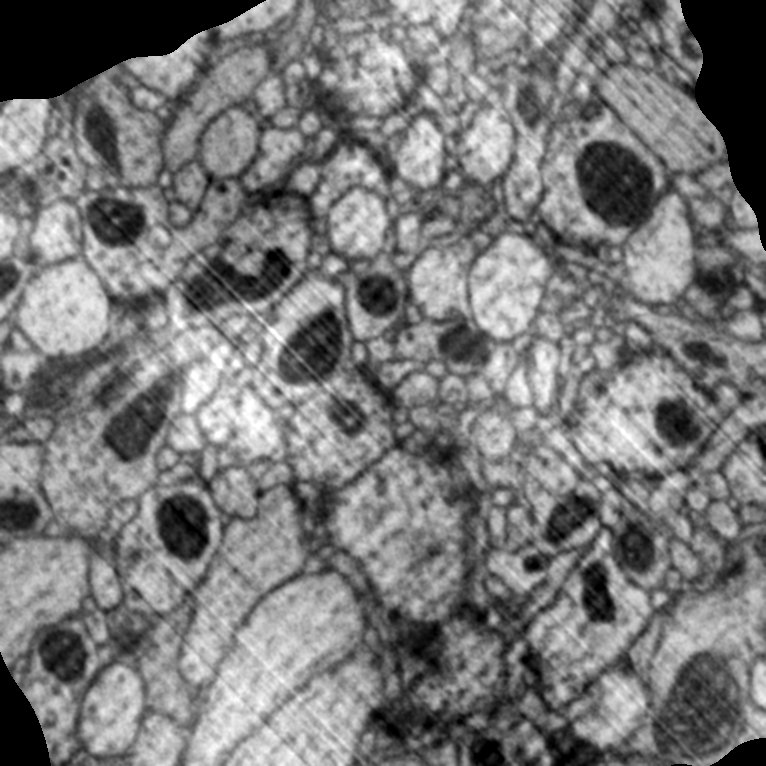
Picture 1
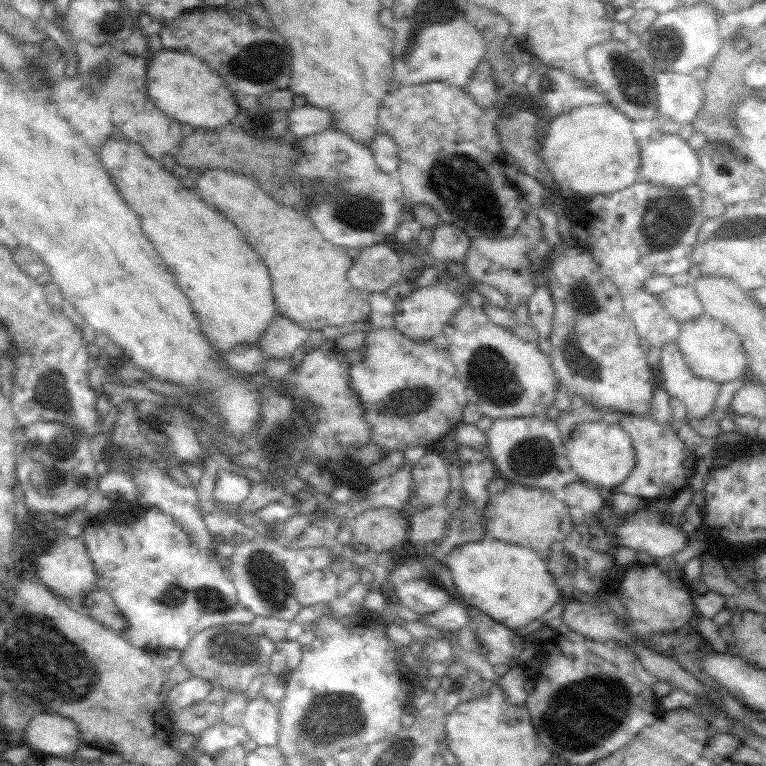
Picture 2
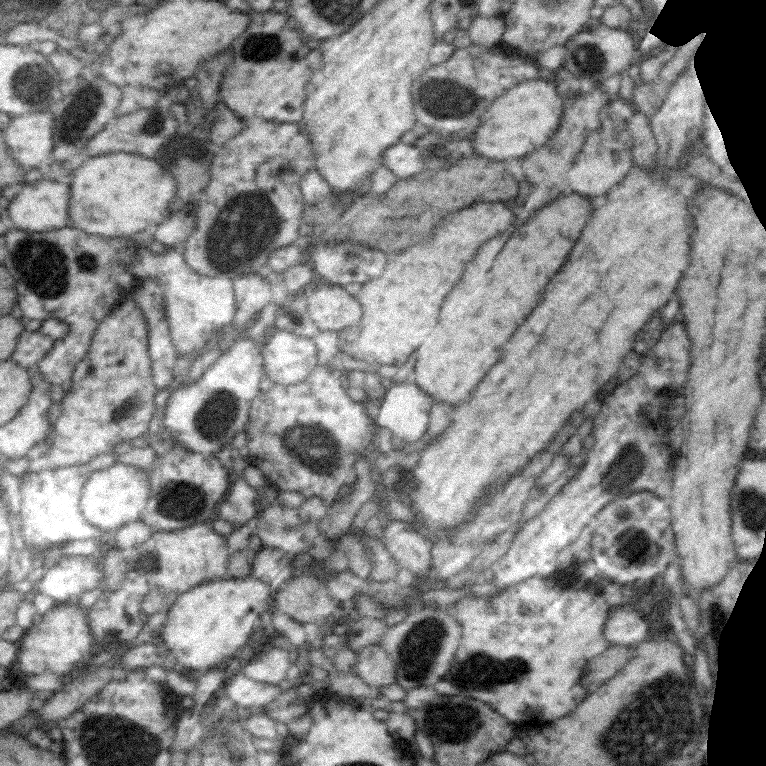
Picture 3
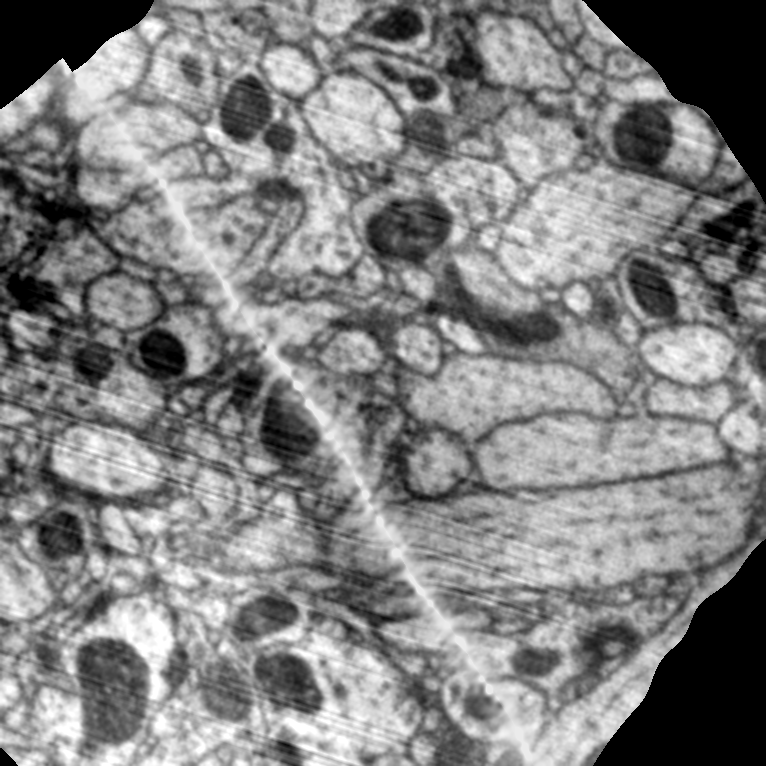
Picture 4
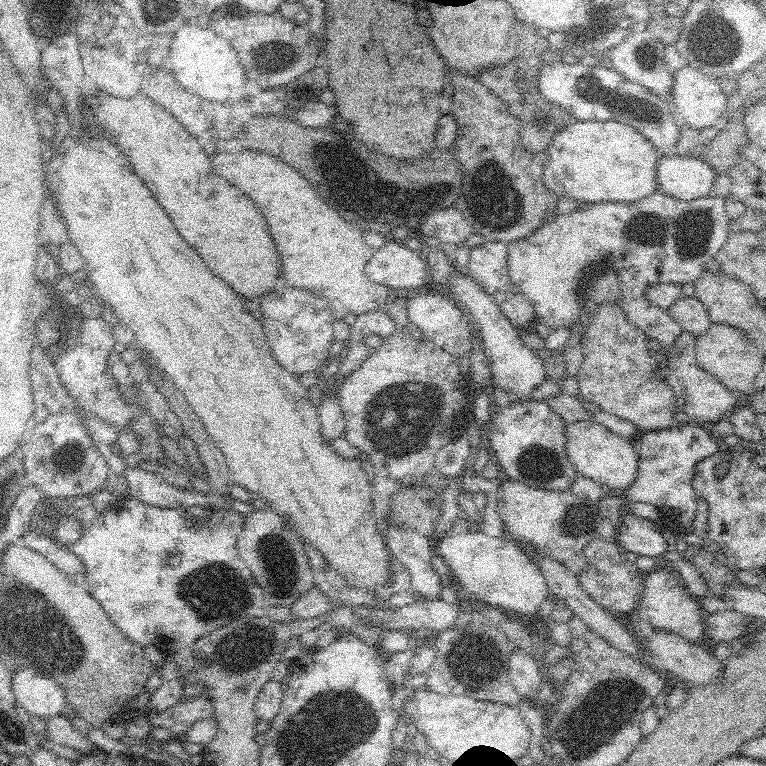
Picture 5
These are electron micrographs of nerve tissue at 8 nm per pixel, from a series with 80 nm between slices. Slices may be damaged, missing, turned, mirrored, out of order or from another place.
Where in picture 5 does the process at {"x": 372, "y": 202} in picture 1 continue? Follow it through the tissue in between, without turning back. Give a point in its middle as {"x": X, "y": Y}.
{"x": 598, "y": 455}

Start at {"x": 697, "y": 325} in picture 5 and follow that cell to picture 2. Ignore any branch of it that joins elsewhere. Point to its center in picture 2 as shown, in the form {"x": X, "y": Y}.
{"x": 683, "y": 303}

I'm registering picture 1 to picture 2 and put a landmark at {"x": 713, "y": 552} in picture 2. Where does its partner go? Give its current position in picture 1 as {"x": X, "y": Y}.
{"x": 426, "y": 97}

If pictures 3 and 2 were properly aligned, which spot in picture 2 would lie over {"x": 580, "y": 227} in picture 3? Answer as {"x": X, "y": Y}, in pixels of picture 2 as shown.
{"x": 99, "y": 160}

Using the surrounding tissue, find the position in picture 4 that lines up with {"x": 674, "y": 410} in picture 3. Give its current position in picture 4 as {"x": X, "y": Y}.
{"x": 622, "y": 653}

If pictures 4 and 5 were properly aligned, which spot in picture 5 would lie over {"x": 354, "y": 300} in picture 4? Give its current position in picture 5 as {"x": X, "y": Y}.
{"x": 479, "y": 282}

